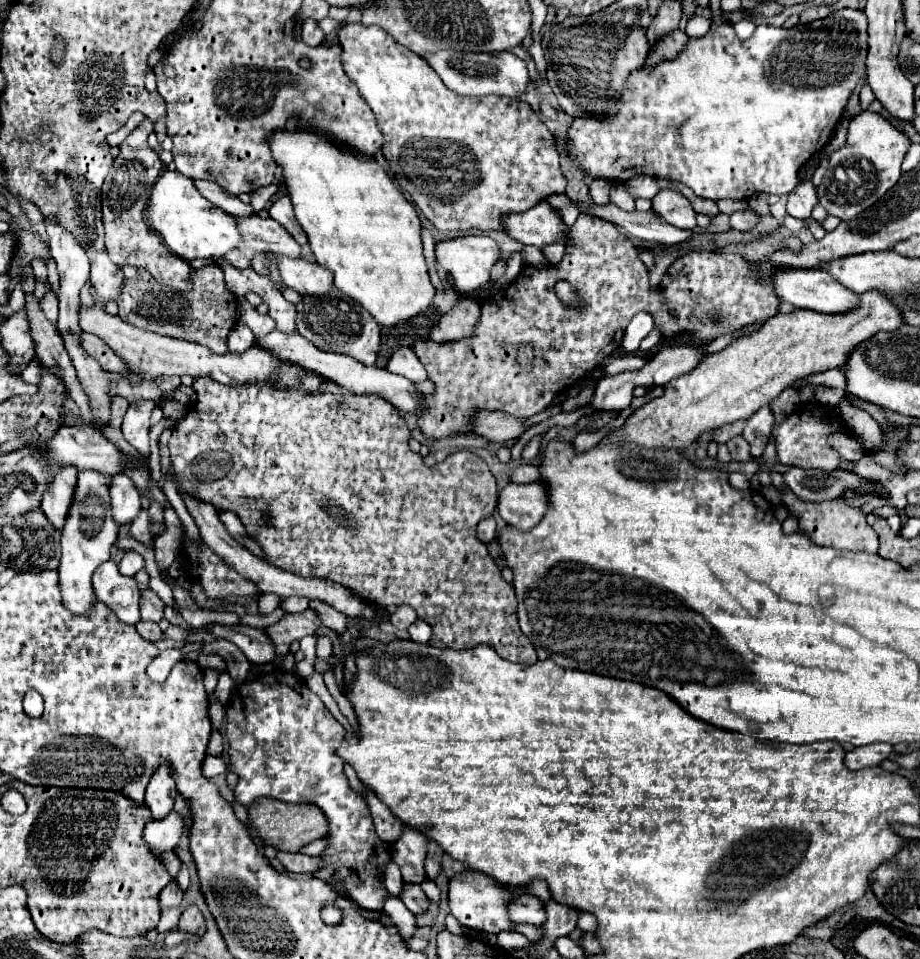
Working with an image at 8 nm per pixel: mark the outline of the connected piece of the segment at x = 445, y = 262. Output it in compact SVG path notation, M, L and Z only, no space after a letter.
M467 235L435 243L435 259L455 279L459 293L471 293L489 283L489 271L501 257L497 243L485 235Z

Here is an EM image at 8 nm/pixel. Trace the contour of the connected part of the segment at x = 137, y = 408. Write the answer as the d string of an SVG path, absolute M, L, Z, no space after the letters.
M153 401L131 403L121 425L125 439L143 455L149 453L149 417L153 407L155 407Z

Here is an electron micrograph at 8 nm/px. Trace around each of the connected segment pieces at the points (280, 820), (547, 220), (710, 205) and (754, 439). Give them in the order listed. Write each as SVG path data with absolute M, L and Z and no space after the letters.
M259 797L247 807L247 815L249 815L249 827L259 835L263 845L271 845L279 851L297 853L303 845L321 839L323 833L327 833L327 821L323 813L319 813L319 809L311 805L291 805L271 797Z
M545 201L525 213L503 213L501 225L511 239L523 245L535 245L541 249L551 241L567 243L567 227L563 219Z
M663 181L663 187L671 187L671 189L683 193L683 195L691 201L695 213L703 213L703 215L707 215L707 217L715 217L715 215L719 213L715 201L709 201L709 199L701 199L701 197L697 197L689 187L685 187L685 185L681 185L681 183L675 183L675 181Z
M765 405L753 417L747 419L747 425L743 429L743 437L751 445L751 455L755 459L759 459L763 455L765 445L769 443L769 437L771 437L773 423L775 423L775 417L773 417L769 405Z

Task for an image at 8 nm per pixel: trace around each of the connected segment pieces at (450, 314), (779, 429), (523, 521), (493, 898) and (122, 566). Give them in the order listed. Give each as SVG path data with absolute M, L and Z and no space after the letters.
M461 295L457 299L457 305L453 309L449 309L439 319L439 323L435 323L431 327L429 339L437 341L437 343L443 343L443 341L457 341L457 339L469 337L477 319L479 319L477 301L469 295Z
M799 405L783 423L779 423L773 429L773 439L775 439L775 449L777 449L777 459L783 465L793 465L801 469L821 469L821 471L835 471L839 469L841 455L829 445L827 437L835 431L847 431L845 419L839 411L827 409L827 407L809 407L809 405Z
M539 481L527 485L509 483L497 495L497 511L501 519L519 531L535 527L547 511L547 491Z
M461 871L451 877L448 885L448 905L451 913L469 929L485 931L485 933L501 933L515 931L513 921L507 913L507 905L515 899L515 893L505 891L495 879L477 873L477 871Z
M127 551L127 553L123 555L121 563L119 563L119 573L127 575L127 577L133 577L133 575L135 575L139 569L143 569L143 567L145 567L143 557L141 557L139 553L135 553L135 551Z

